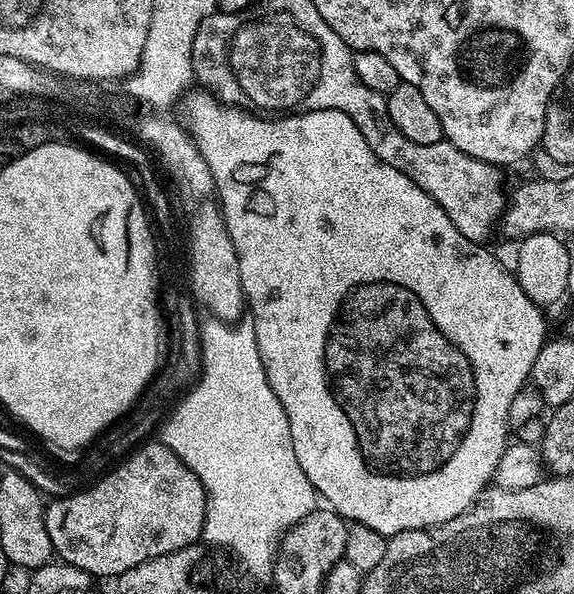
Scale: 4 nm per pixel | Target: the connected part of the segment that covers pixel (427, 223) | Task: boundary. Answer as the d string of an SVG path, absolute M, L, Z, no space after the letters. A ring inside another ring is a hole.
M204 89L186 90L183 98L180 100L180 110L185 110L184 122L187 124L187 130L192 135L199 153L203 153L203 159L207 161L207 167L211 169L213 185L215 188L216 198L219 200L221 216L225 218L227 233L231 237L231 245L235 245L235 253L239 257L239 281L243 285L243 293L247 300L247 311L251 316L251 322L255 329L255 341L259 345L259 357L263 361L263 369L267 373L267 379L271 389L275 389L275 399L279 405L283 405L283 415L287 417L287 425L291 429L291 447L295 449L295 457L299 457L299 465L303 473L307 473L307 481L316 489L318 496L325 499L330 508L336 511L342 519L350 524L362 523L367 525L375 533L384 535L398 535L411 529L423 529L424 527L434 527L443 521L451 521L451 517L459 517L459 513L467 510L481 496L481 492L490 486L495 469L499 465L499 457L503 457L507 446L505 439L505 429L507 430L508 410L511 401L519 393L522 387L530 382L529 374L535 365L535 357L539 357L539 349L547 341L545 335L545 315L543 307L531 301L527 294L520 288L520 283L514 272L504 267L491 252L488 246L480 243L473 243L455 225L451 225L451 217L439 209L439 205L430 195L423 193L411 177L407 177L399 169L391 169L387 161L379 161L375 153L371 153L371 145L367 145L367 140L363 138L363 133L359 133L359 128L347 113L339 113L335 109L323 109L322 111L303 111L300 113L285 113L280 117L258 117L256 114L248 111L242 111L239 107L231 107L227 103L217 100L214 95L210 95Z

